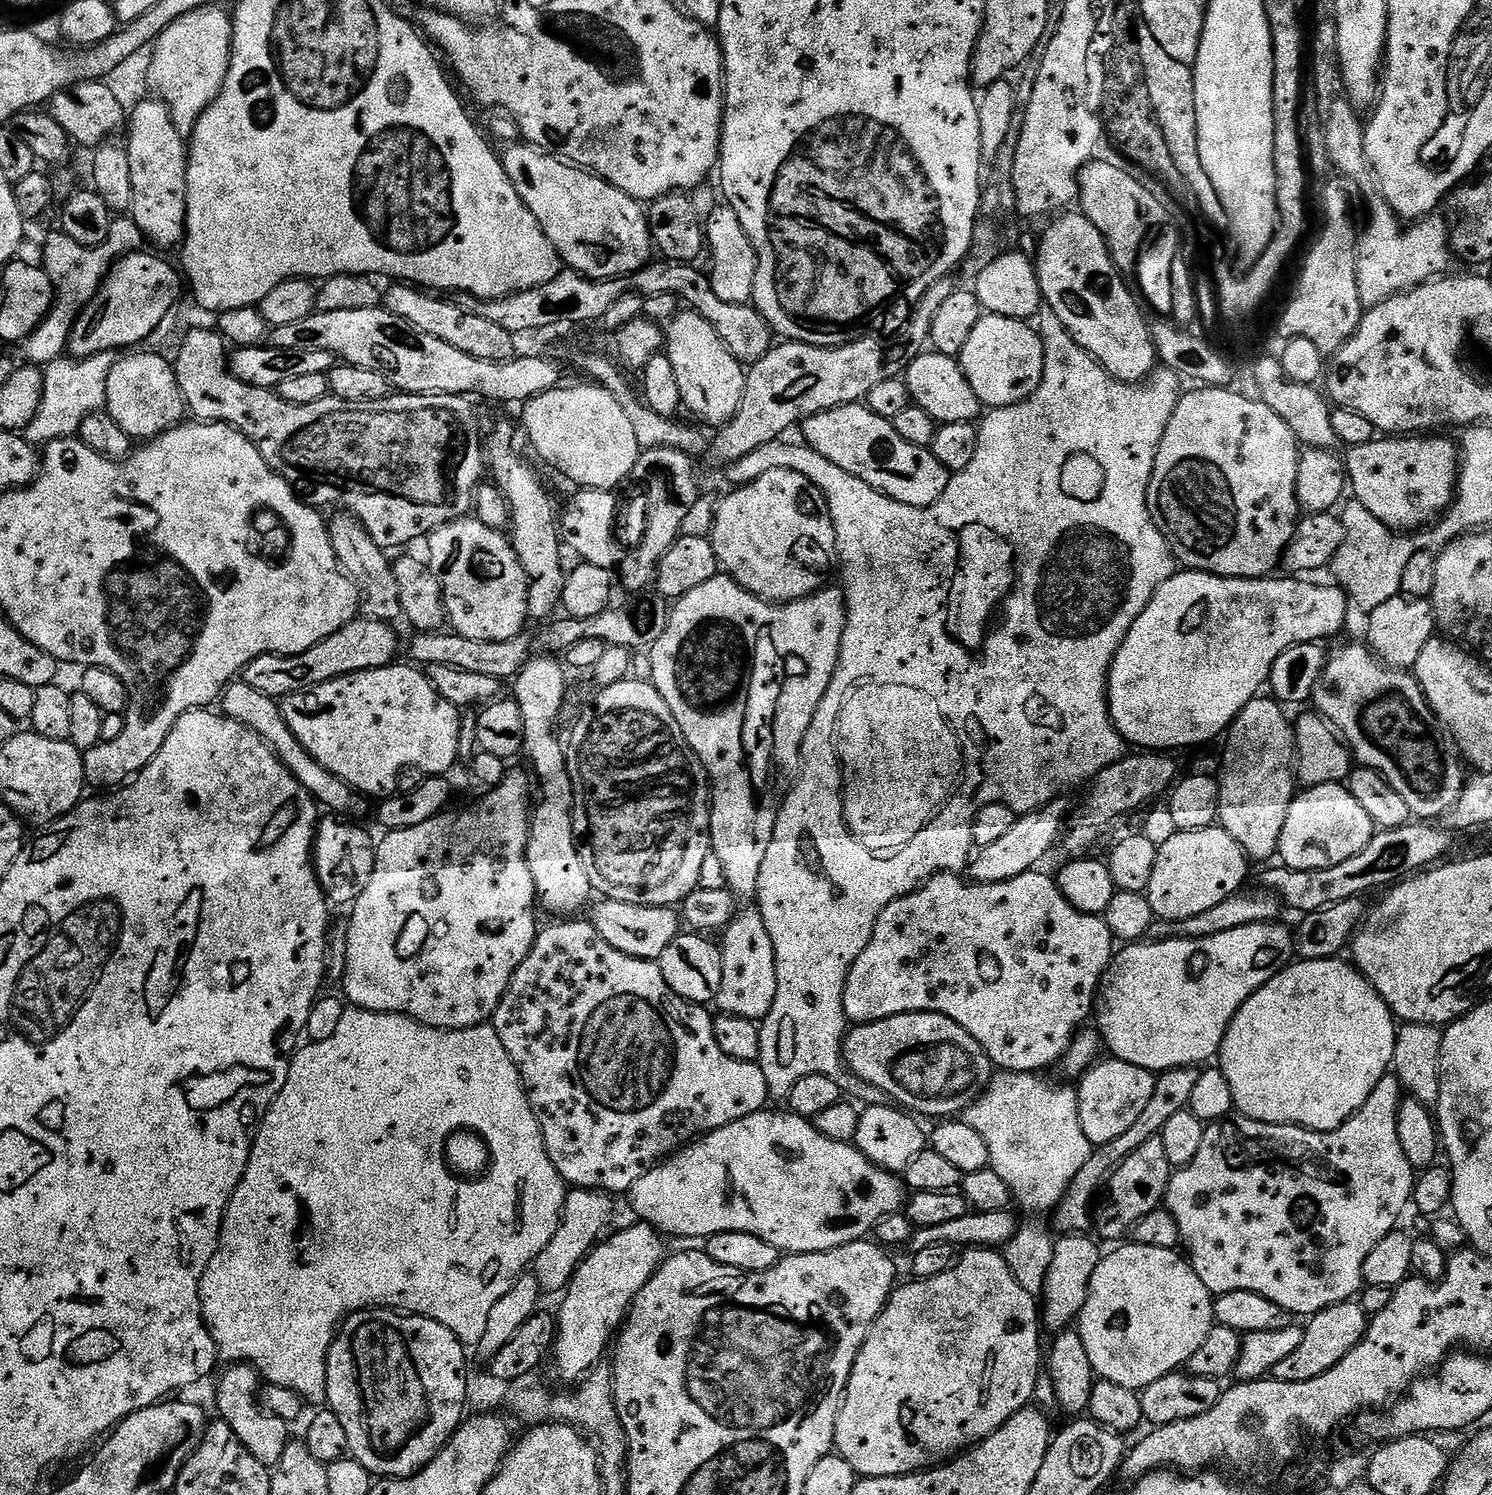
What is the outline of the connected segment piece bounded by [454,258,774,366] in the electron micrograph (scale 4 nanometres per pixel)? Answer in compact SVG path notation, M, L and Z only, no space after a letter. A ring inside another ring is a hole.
M663 258L649 262L641 272L635 273L635 275L622 276L618 280L587 280L581 272L562 270L550 282L546 282L540 288L531 288L522 292L519 296L507 296L501 300L479 300L476 296L460 294L455 297L454 303L464 312L476 315L478 318L484 318L487 322L494 322L495 326L500 326L502 330L511 334L525 334L539 327L553 326L555 323L575 326L575 324L592 324L595 320L596 323L603 321L606 310L610 310L610 306L614 306L614 302L618 302L623 296L633 295L633 293L645 298L658 294L670 294L678 297L691 311L698 313L702 318L706 318L706 322L710 322L710 326L714 326L714 330L718 330L718 338L722 338L726 350L730 350L730 354L734 354L734 358L745 366L757 364L774 346L772 327L764 321L762 314L756 311L751 303L735 304L718 298L718 294L714 294L711 279L699 267L690 264L675 264L672 260Z

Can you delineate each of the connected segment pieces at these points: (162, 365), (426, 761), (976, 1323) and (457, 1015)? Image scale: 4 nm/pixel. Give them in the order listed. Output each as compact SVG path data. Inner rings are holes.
M133 351L113 363L110 378L106 378L106 398L108 416L118 422L120 429L136 442L151 442L163 432L168 432L181 423L186 416L186 405L176 370L171 359L156 352Z
M393 662L387 664L384 668L375 668L374 670L366 670L365 672L356 672L353 676L343 676L342 678L334 678L330 682L326 682L322 686L313 688L311 692L294 692L285 695L282 700L284 717L286 718L286 726L290 726L290 730L294 734L294 738L298 738L298 742L302 744L304 749L313 756L313 758L321 764L326 770L330 770L330 774L334 774L338 778L342 778L342 782L346 782L352 788L355 788L359 795L365 798L387 798L396 792L396 783L400 777L400 773L405 772L408 768L417 768L422 770L428 776L444 776L448 774L455 764L458 764L460 755L458 754L458 742L460 741L460 718L461 709L454 707L450 702L446 702L446 698L442 698L436 690L434 690L431 681L427 675L419 667L413 666L411 663Z
M969 1248L959 1253L951 1268L934 1278L913 1279L912 1284L901 1283L888 1297L888 1305L882 1314L872 1323L864 1345L860 1347L858 1358L852 1367L848 1379L848 1391L845 1392L836 1419L835 1451L850 1466L854 1466L857 1477L869 1476L908 1476L911 1472L923 1472L935 1468L963 1453L965 1450L985 1440L994 1430L998 1430L1018 1410L1029 1407L1035 1397L1036 1383L1042 1375L1042 1348L1040 1352L1040 1332L1042 1333L1042 1312L1037 1297L1031 1296L1010 1274L1010 1266L1003 1255L994 1248Z
M505 771L502 782L485 791L485 796L477 804L472 804L461 812L445 810L430 818L430 822L422 822L422 826L410 826L410 830L388 832L385 840L381 844L379 842L376 848L376 869L367 883L366 890L351 905L352 917L348 920L348 928L346 927L346 966L342 987L345 992L343 995L351 1007L365 1008L367 1012L396 1012L399 1016L408 1016L411 1020L417 1020L418 1023L431 1028L449 1030L477 1028L479 1024L491 1021L510 986L510 978L514 978L514 970L518 970L526 954L530 954L538 931L536 887L534 878L530 878L528 865L528 830L534 807L534 784L529 773L524 772Z

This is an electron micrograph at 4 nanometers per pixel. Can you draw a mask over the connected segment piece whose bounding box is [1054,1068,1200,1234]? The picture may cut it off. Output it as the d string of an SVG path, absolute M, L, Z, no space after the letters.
M1175 1068L1156 1076L1154 1094L1150 1094L1150 1103L1144 1107L1142 1115L1134 1121L1134 1126L1130 1126L1130 1130L1124 1131L1119 1138L1114 1138L1114 1142L1099 1145L1086 1162L1086 1166L1082 1166L1082 1170L1078 1172L1074 1182L1068 1187L1062 1202L1054 1210L1057 1233L1088 1234L1093 1231L1094 1205L1103 1193L1113 1172L1126 1162L1126 1158L1130 1158L1130 1154L1134 1154L1134 1150L1138 1150L1138 1146L1146 1146L1146 1142L1150 1142L1150 1138L1159 1136L1162 1126L1166 1126L1166 1121L1173 1114L1187 1109L1190 1093L1194 1091L1194 1085L1197 1084L1199 1077L1200 1072L1196 1068Z

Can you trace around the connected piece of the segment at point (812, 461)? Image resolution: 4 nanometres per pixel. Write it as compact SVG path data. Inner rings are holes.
M1051 310L1041 311L1038 317L1038 331L1040 341L1044 344L1045 359L1044 380L1040 383L1040 388L1030 399L1024 400L1021 404L991 409L979 421L978 454L974 454L974 462L970 462L970 466L966 470L955 473L949 479L942 498L938 498L938 502L934 502L928 508L906 506L902 502L894 502L886 494L866 486L866 482L862 482L862 478L854 478L854 474L846 474L846 470L834 466L834 462L822 458L822 454L818 454L803 442L784 444L783 439L771 440L766 446L758 446L758 450L754 450L754 454L746 454L746 458L738 458L738 462L727 465L726 472L728 472L728 480L732 486L749 484L770 470L781 468L802 474L802 478L810 478L810 482L814 482L814 486L818 486L818 490L822 490L822 494L830 506L830 514L836 531L838 564L841 569L844 567L842 591L844 605L848 611L848 621L842 634L842 646L836 673L810 722L810 730L806 730L806 738L802 742L800 751L802 761L800 773L791 791L784 798L784 805L778 814L778 822L774 826L774 838L770 842L770 850L766 850L762 871L758 873L756 900L762 918L766 922L770 942L774 942L774 958L778 974L778 994L774 994L774 1006L760 1024L758 1063L762 1074L766 1074L769 1097L787 1098L790 1090L794 1090L794 1086L798 1083L798 1078L807 1078L809 1074L826 1074L826 1078L834 1078L834 1082L840 1084L843 1095L849 1101L859 1102L864 1106L885 1103L886 1097L882 1090L866 1083L862 1078L853 1076L844 1063L843 1043L846 1035L844 987L848 981L848 971L852 969L854 962L862 954L862 950L866 950L866 946L874 934L874 926L878 922L882 910L886 910L886 906L890 906L890 902L901 900L903 896L908 896L911 892L916 891L925 880L933 876L934 870L937 873L956 874L961 871L959 868L967 869L970 857L974 852L971 835L952 832L948 838L942 836L941 816L937 816L920 831L913 847L903 848L895 854L883 856L871 852L853 839L847 824L844 823L844 774L836 738L842 702L851 688L863 682L875 682L913 688L916 692L930 694L930 698L934 698L934 702L938 702L938 710L942 710L948 723L963 738L962 747L966 771L963 773L962 783L976 786L976 794L980 798L980 802L978 802L980 809L988 804L1004 804L1018 814L1036 812L1039 808L1045 808L1050 801L1068 794L1064 792L1078 787L1083 780L1095 781L1102 770L1123 760L1126 755L1126 741L1117 732L1112 716L1108 713L1110 673L1116 654L1124 645L1124 639L1143 612L1148 609L1156 591L1174 575L1178 568L1177 561L1172 554L1172 547L1168 545L1168 539L1162 535L1160 527L1152 518L1148 488L1152 485L1152 475L1155 472L1156 455L1160 449L1160 443L1182 395L1182 387L1180 388L1182 380L1176 373L1167 370L1153 371L1150 379L1141 384L1124 384L1121 380L1115 380L1090 353L1085 352L1082 346L1078 346L1074 342L1074 338L1066 330L1066 326L1062 326L1058 314L1054 314Z

